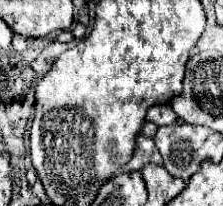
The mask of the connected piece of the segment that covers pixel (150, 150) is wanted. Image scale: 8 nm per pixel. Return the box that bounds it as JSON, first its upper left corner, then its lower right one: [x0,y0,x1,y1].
[121,135,163,171]

